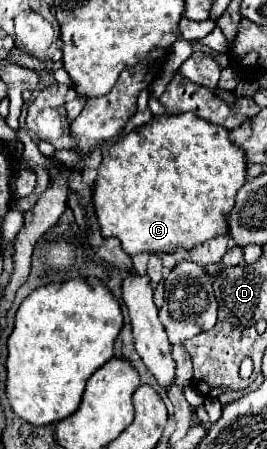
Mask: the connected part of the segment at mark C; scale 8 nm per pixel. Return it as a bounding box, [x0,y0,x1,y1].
[93,113,245,255]

